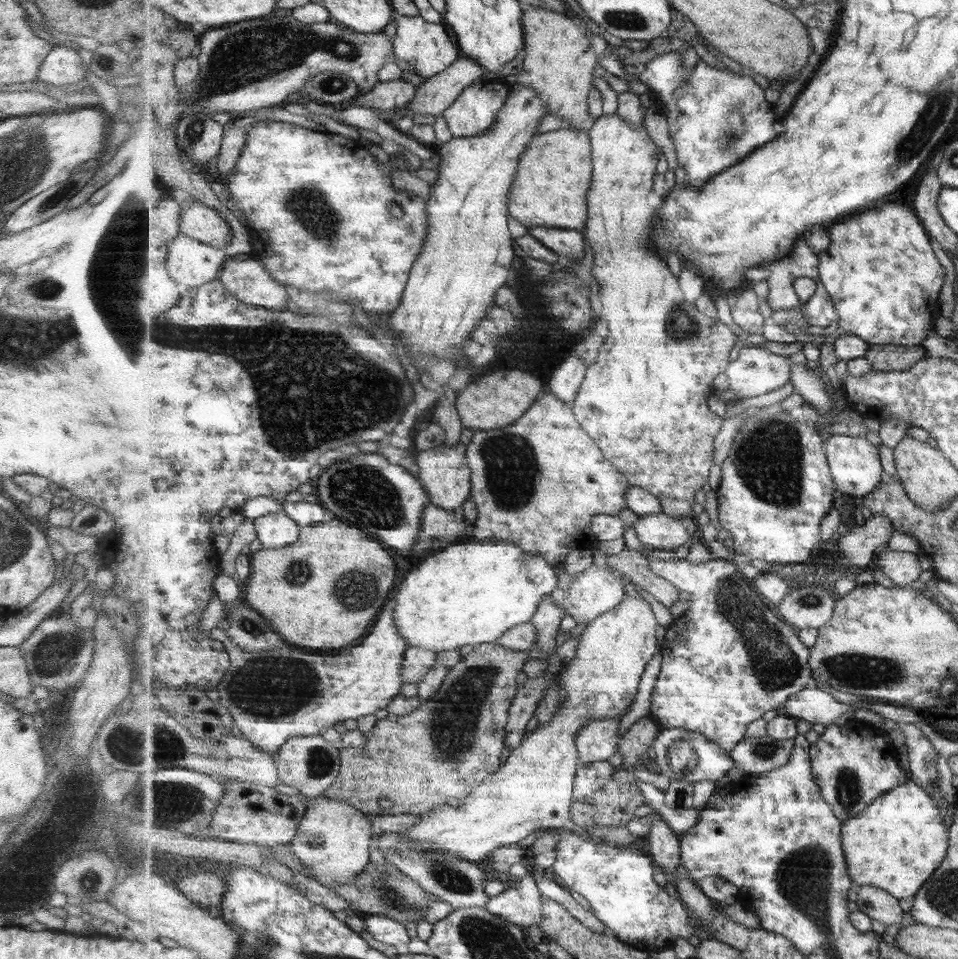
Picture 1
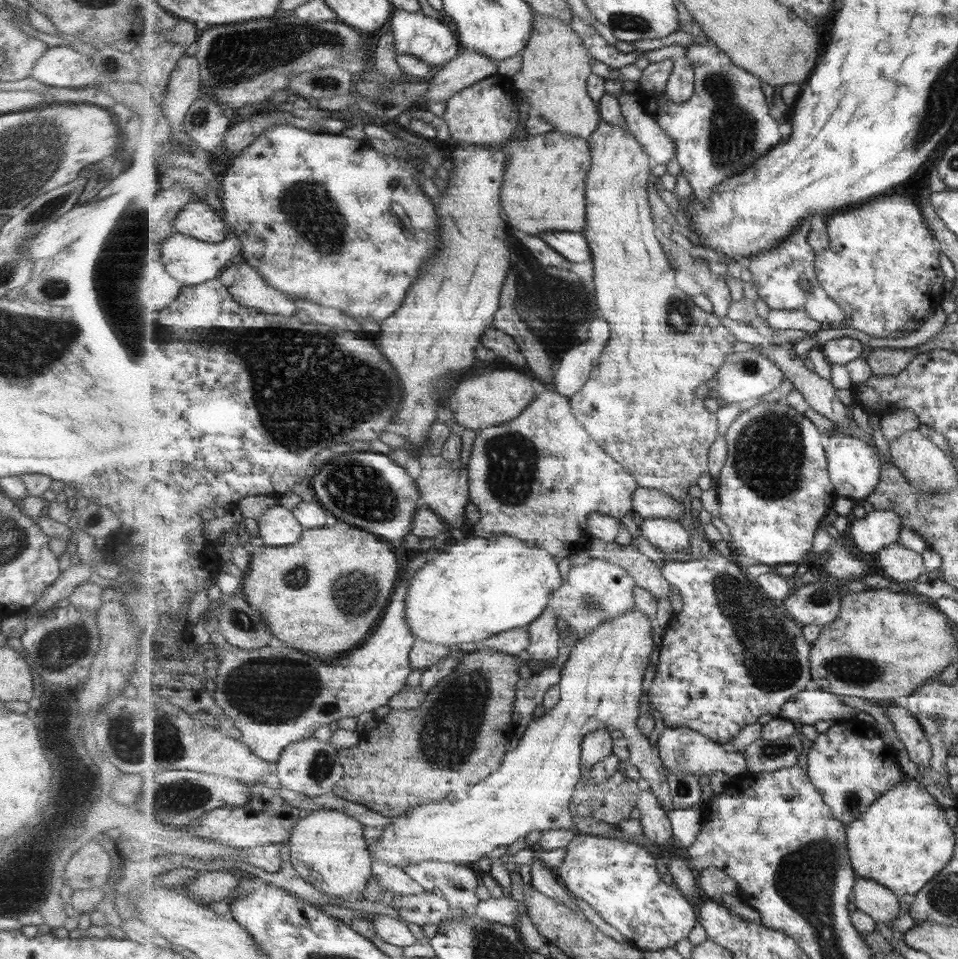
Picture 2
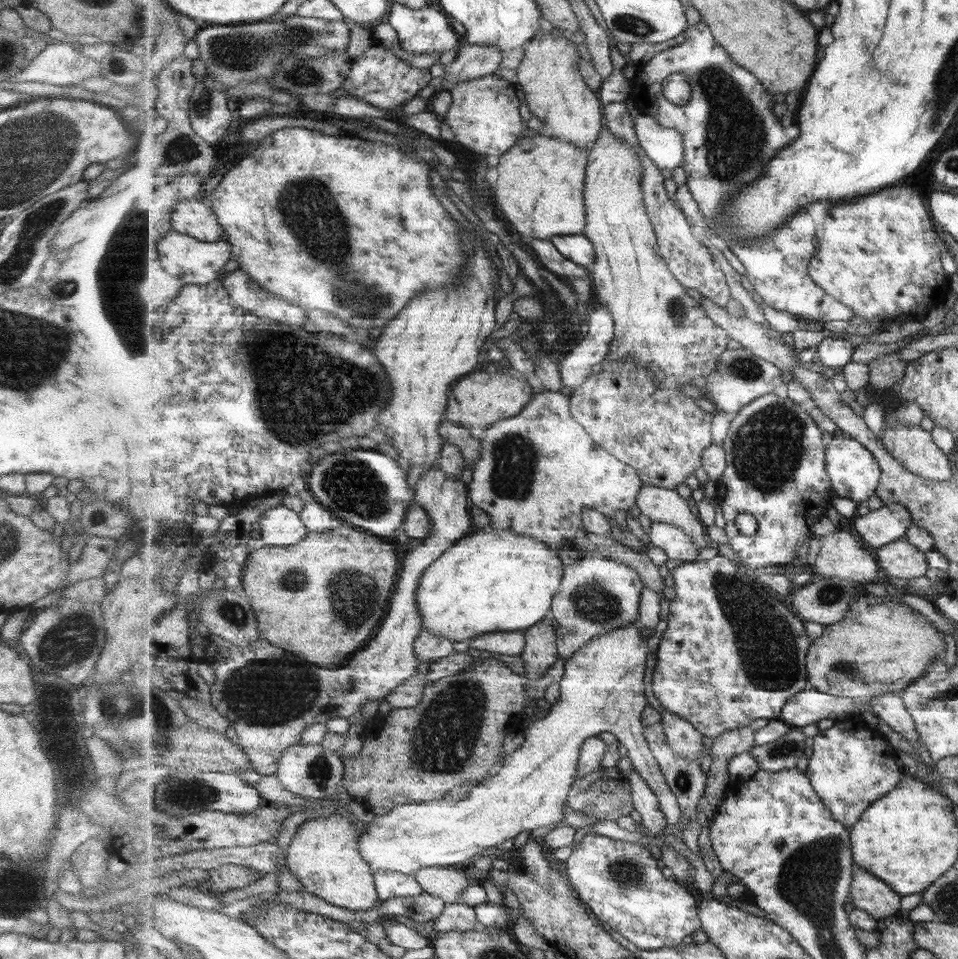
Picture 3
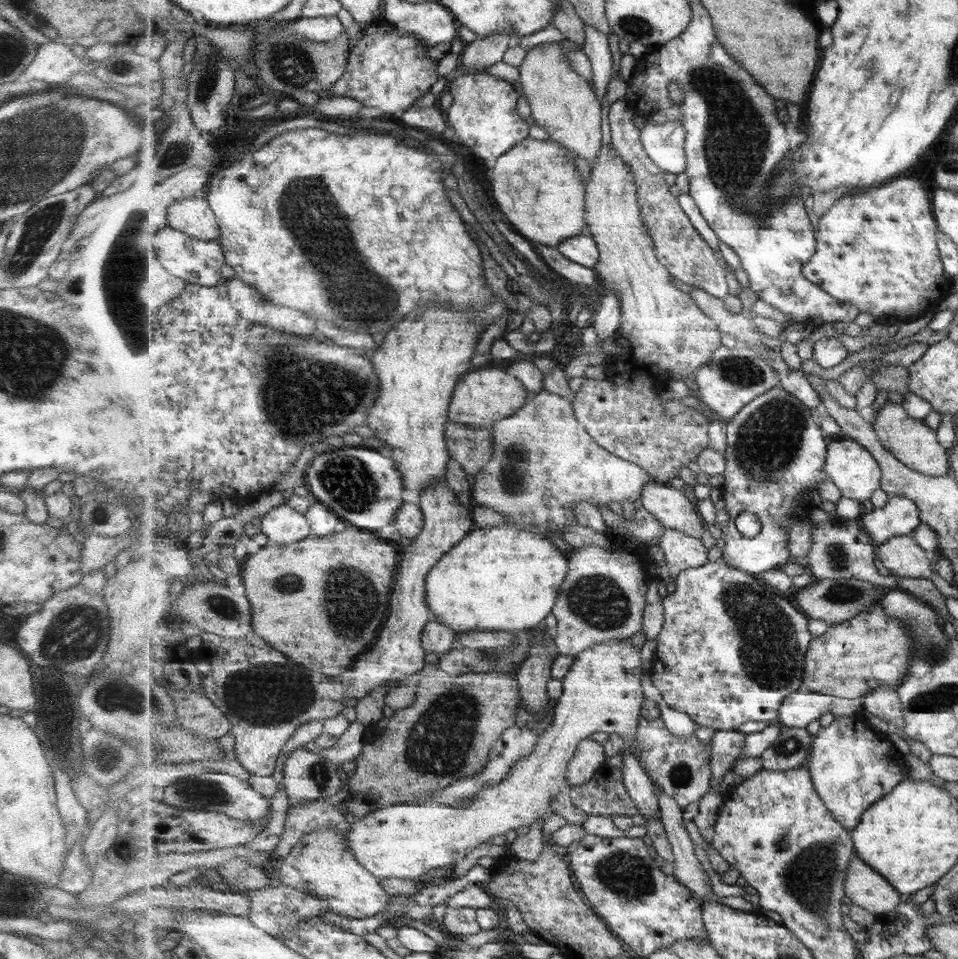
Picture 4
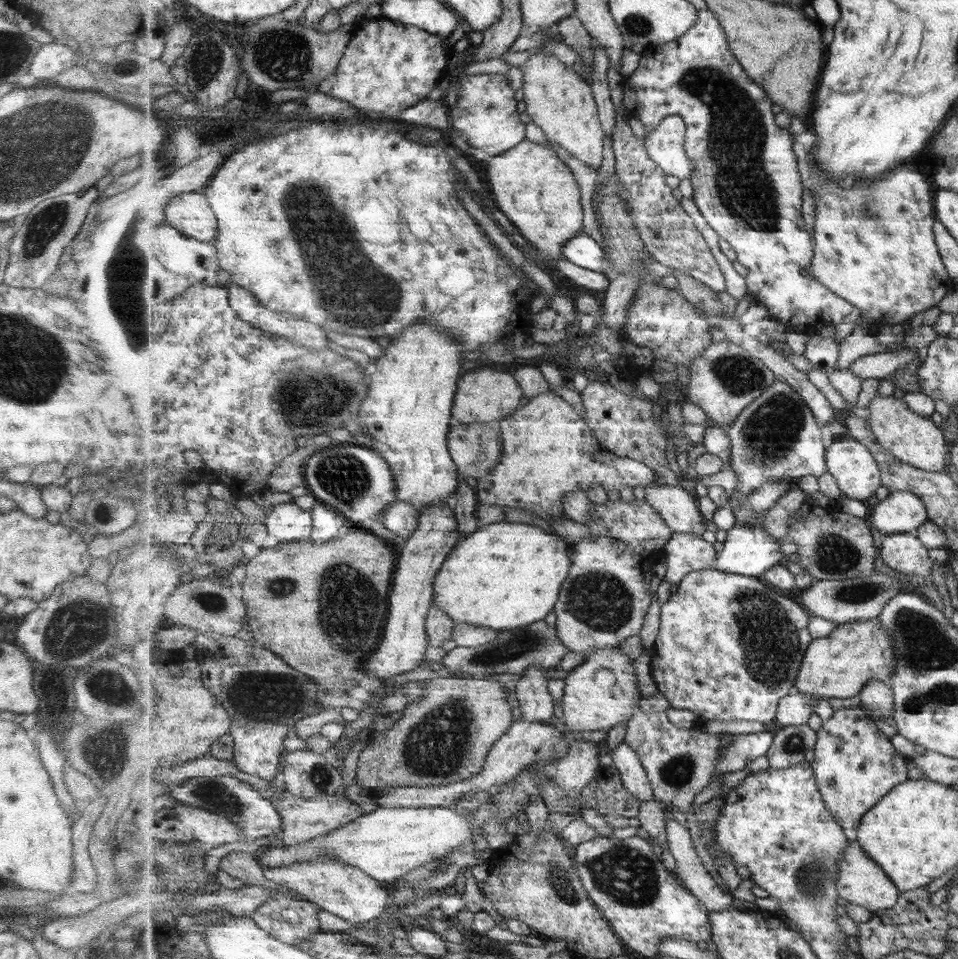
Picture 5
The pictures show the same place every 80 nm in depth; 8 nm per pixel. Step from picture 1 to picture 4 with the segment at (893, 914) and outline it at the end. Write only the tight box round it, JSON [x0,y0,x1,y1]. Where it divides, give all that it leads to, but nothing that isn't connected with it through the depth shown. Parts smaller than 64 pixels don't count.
[845,854,903,916]

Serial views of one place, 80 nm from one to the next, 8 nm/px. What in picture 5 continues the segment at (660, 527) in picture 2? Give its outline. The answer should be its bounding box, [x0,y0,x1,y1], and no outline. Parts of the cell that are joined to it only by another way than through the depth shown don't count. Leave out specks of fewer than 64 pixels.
[665,532,717,583]

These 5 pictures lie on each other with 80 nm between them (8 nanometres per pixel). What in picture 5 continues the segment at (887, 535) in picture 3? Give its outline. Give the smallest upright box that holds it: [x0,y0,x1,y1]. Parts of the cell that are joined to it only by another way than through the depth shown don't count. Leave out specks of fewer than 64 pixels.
[868,491,929,535]

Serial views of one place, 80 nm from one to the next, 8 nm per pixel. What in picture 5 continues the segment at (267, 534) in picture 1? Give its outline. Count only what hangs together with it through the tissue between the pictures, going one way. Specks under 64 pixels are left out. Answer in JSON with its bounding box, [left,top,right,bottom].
[266,503,313,543]

